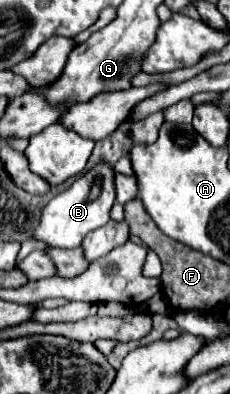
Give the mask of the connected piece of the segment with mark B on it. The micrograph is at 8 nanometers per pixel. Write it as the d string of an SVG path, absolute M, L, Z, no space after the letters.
M99 162L91 170L87 170L81 178L73 182L73 186L61 194L57 194L45 208L41 216L41 224L35 230L33 238L43 240L49 248L79 248L83 238L107 224L111 220L109 212L115 202L115 170L109 162Z

